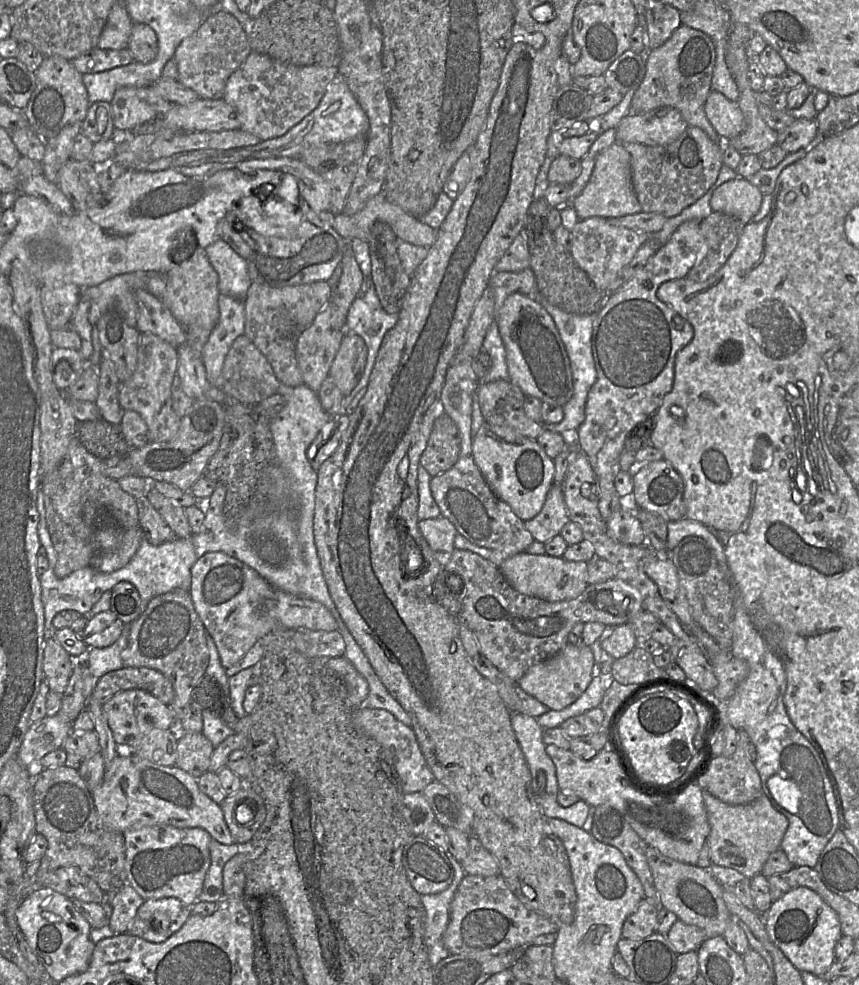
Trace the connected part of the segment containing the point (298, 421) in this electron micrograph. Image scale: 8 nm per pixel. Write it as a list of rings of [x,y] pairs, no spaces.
[[[280,383],[277,392],[284,397],[285,405],[272,419],[270,431],[276,461],[282,472],[279,476],[271,476],[268,497],[264,497],[263,504],[249,506],[238,521],[237,528],[229,528],[223,515],[225,486],[219,484],[208,500],[202,500],[199,506],[205,513],[203,529],[190,536],[195,554],[199,558],[207,552],[224,552],[256,570],[275,588],[324,605],[335,618],[338,625],[337,631],[344,638],[346,649],[343,656],[354,665],[368,683],[369,693],[365,706],[387,710],[403,724],[411,727],[409,715],[387,690],[345,625],[330,595],[314,541],[313,518],[317,472],[309,461],[307,449],[324,426],[328,424],[333,428],[335,418],[323,409],[318,393],[306,385],[290,387]]]

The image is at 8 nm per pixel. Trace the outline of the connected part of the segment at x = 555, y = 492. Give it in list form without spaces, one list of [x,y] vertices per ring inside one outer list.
[[[562,484],[551,486],[541,511],[532,519],[524,521],[525,528],[534,541],[545,544],[560,535],[562,528],[570,522]]]

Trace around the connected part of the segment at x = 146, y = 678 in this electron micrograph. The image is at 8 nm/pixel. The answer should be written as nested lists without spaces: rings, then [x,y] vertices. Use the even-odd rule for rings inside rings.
[[[123,667],[104,674],[97,680],[92,697],[104,705],[114,694],[129,689],[145,690],[167,705],[174,699],[171,680],[147,667]]]

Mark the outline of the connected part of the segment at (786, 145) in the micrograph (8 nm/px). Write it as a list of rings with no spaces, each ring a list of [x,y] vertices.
[[[797,119],[777,133],[776,144],[787,154],[808,149],[819,139],[816,121],[811,119]]]

